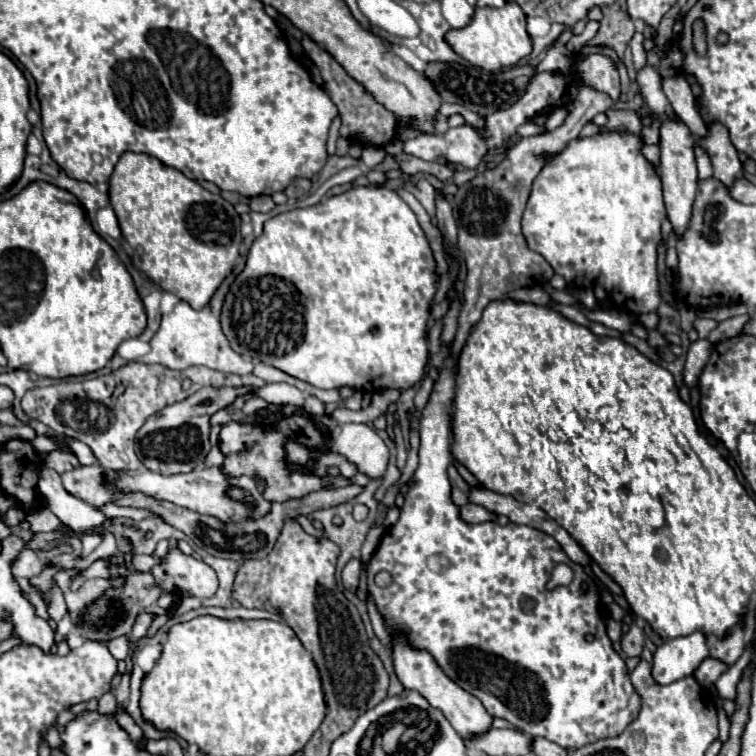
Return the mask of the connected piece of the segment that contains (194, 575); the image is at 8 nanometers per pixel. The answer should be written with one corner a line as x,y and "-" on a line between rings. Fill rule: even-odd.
178,548
170,550
160,564
152,566
150,574
158,580
162,594
172,594
172,590
178,590
196,598
208,598
218,590
214,570
192,556
182,554

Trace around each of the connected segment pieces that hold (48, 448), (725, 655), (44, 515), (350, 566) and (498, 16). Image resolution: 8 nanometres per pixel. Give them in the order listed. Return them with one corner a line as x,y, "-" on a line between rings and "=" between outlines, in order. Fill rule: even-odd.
37,435
31,441
31,444
34,447
34,449
39,453
43,453
43,452
50,453
50,452
53,452
56,450
67,452
67,453
70,452
66,446
59,445
59,444
55,443
54,441
52,441
51,439
49,439
45,436
42,436
42,435
=
742,620
742,624
738,624
738,628
734,628
734,632
730,632
730,636
724,636
724,638
710,636
708,646
710,646
710,656
712,658
718,658
718,660
726,662
728,666
732,666
746,648
744,620
=
40,508
38,512
32,512
26,516
28,522
32,524
32,532
50,532
50,530
60,530
66,528
60,518
56,518
48,508
=
352,558
342,570
342,584
344,584
344,588
354,592
358,588
358,578
360,578
360,560
=
506,1
504,8
476,8
472,22
464,28
448,30
444,40
450,44
450,48
474,64
476,68
498,72
502,68
514,66
518,60
528,56
532,52
532,40
526,32
526,14
516,2

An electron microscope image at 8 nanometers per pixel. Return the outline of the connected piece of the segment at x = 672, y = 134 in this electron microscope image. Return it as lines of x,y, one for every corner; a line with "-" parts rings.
664,120
660,128
660,178
664,186
664,206
666,206
666,216
672,224
672,230
676,238
682,238
682,232
686,232
692,216
692,202
698,186
698,172
696,172
696,158
694,158
694,148
692,148
692,134
686,128
684,122
674,122
674,120

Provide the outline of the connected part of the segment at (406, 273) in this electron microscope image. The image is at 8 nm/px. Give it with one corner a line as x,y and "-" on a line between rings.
358,186
340,196
326,198
316,206
288,210
264,222
264,232
252,242
250,252
246,256
244,270
236,276
236,280
232,282
230,290
224,296
222,316
220,316
222,332
230,340
230,346
234,348
234,352
248,358
258,356
264,364
274,366
316,388
350,386
358,392
376,392
384,388
406,390
424,376
424,366
428,360
428,344
426,344
426,322
430,316
428,304
434,298
436,286
438,286
438,276
434,274
434,268
436,268
436,262
432,258
432,250
410,206
394,190

